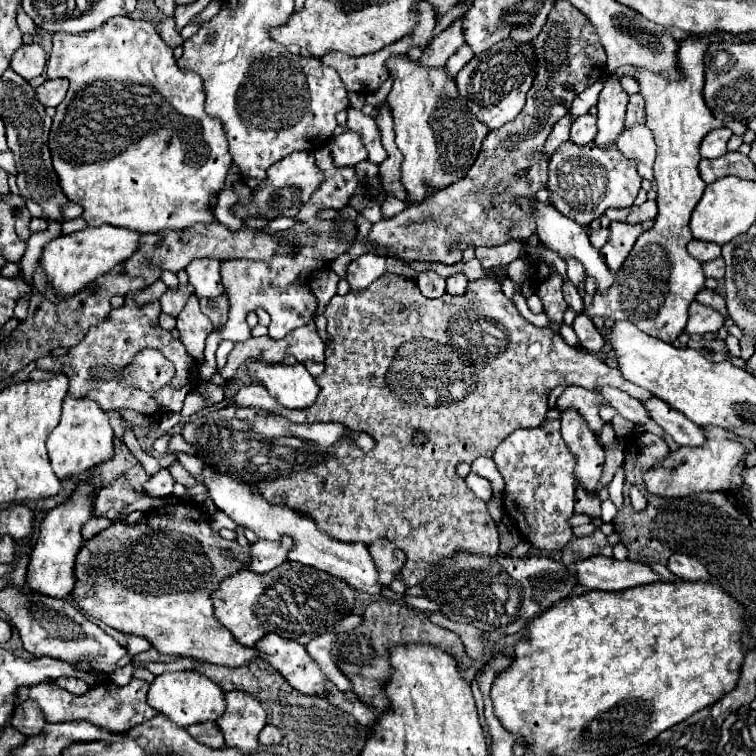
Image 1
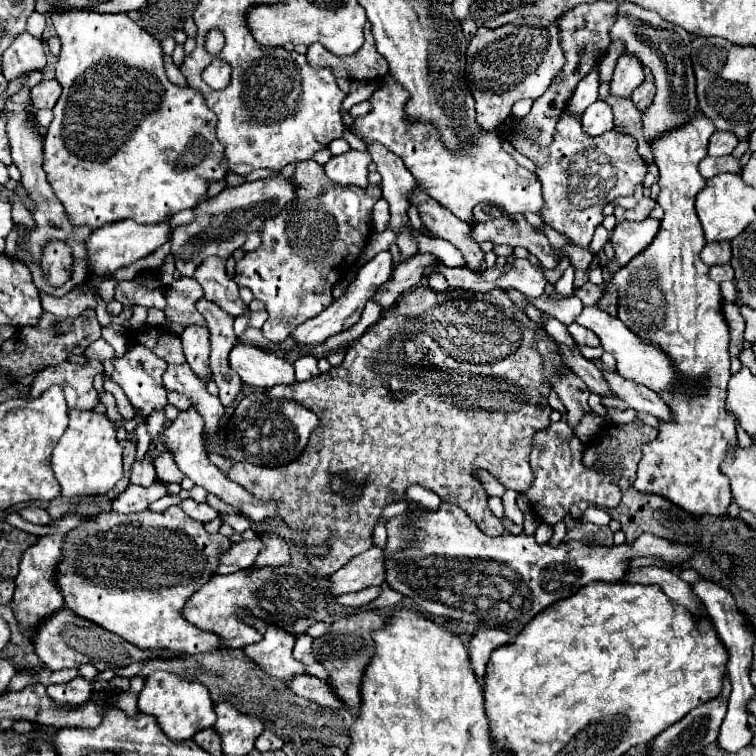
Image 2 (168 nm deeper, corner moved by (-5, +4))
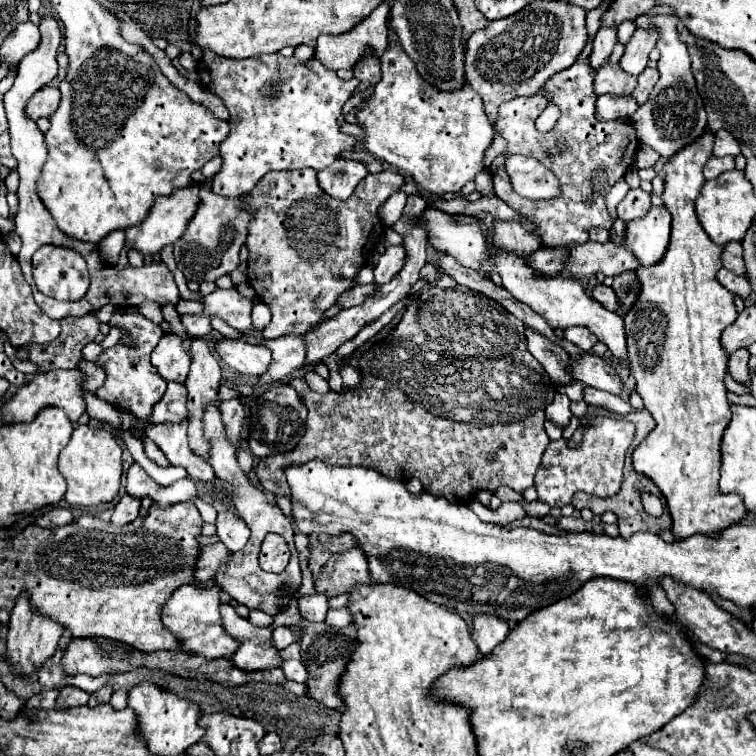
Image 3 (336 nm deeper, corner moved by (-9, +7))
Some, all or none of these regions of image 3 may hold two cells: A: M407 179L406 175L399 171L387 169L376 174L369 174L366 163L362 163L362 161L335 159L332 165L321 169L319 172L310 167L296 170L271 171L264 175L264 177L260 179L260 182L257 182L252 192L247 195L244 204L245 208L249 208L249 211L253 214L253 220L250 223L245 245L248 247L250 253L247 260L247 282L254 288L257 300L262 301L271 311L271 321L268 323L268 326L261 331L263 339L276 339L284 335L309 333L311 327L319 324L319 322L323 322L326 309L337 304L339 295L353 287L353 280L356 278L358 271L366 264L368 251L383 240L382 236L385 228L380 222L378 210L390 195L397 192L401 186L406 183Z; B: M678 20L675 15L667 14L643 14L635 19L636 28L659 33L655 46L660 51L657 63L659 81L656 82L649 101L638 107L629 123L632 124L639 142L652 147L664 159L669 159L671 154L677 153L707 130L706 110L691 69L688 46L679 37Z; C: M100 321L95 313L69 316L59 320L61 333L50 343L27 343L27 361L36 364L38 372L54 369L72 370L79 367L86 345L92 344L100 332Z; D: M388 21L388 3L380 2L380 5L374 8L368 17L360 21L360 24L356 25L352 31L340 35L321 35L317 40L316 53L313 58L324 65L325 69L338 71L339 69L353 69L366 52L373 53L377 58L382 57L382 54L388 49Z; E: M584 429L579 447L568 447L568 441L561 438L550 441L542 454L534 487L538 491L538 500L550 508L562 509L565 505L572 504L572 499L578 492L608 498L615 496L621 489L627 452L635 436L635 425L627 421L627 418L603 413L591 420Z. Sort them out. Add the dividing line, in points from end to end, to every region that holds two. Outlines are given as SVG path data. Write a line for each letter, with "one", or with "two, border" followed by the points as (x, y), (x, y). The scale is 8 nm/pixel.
A: two, border (318, 172), (316, 175), (318, 184), (330, 195), (340, 199), (345, 199), (369, 174)
B: one
C: one
D: one
E: one

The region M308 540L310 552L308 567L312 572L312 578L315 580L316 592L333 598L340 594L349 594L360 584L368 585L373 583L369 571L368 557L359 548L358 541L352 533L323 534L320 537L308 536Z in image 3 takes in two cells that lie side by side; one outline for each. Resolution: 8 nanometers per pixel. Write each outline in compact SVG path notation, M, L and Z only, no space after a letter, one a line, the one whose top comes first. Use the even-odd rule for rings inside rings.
M339 533L336 535L323 534L320 537L308 536L309 558L308 567L312 572L314 580L320 577L327 561L334 558L344 551L353 548L359 548L358 541L353 537L352 533Z
M353 548L327 561L320 577L315 580L316 592L333 598L349 594L360 584L373 583L368 557L360 548Z

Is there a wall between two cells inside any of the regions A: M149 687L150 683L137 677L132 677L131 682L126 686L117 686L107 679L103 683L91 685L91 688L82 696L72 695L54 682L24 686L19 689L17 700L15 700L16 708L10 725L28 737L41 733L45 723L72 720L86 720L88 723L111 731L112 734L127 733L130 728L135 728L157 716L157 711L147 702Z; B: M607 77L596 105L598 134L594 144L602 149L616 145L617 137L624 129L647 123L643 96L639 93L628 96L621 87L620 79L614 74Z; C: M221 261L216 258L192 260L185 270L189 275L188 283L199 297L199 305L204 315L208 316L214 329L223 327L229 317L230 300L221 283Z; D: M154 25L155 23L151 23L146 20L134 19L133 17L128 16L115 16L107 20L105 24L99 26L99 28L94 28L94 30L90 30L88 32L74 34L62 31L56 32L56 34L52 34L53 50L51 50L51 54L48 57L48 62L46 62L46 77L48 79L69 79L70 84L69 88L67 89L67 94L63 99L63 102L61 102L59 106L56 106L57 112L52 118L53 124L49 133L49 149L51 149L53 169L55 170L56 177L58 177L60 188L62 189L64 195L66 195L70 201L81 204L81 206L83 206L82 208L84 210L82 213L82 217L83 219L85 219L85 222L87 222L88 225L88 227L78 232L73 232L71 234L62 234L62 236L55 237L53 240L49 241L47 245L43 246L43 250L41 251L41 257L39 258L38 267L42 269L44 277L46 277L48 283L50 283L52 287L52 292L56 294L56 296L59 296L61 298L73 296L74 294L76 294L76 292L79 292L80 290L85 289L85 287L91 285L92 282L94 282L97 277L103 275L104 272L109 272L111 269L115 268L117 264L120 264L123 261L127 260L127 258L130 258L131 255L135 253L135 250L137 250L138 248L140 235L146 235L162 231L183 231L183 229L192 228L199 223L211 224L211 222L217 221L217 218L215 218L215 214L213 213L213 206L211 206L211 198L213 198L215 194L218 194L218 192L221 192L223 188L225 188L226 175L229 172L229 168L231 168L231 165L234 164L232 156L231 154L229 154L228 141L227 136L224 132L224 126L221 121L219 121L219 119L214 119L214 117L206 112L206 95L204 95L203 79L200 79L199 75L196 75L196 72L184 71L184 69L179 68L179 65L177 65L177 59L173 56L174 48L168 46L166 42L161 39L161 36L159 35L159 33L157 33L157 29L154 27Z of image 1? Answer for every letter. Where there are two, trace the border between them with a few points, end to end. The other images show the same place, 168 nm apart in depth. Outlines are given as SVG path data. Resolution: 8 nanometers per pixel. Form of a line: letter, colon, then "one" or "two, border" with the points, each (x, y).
A: two, border (16, 705), (30, 697), (42, 711), (47, 722)
B: two, border (629, 96), (625, 106), (624, 128)
C: two, border (224, 290), (219, 295), (199, 297)
D: two, border (88, 227), (106, 223), (116, 227), (126, 227), (140, 234)

